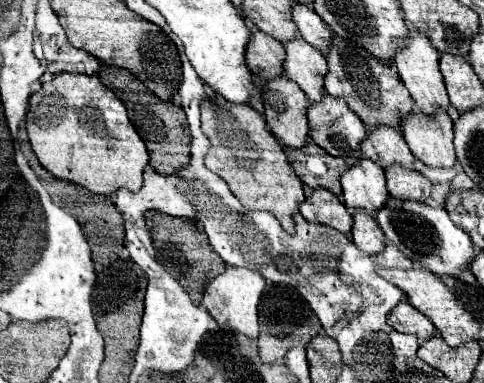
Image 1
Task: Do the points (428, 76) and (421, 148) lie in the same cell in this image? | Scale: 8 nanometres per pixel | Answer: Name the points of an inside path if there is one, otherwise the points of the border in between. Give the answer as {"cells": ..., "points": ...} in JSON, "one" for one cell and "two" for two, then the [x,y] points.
{"cells":"two","points":[[417,112],[426,114],[426,116],[433,116],[434,114],[437,114],[439,111],[444,111],[445,113],[447,113]]}

